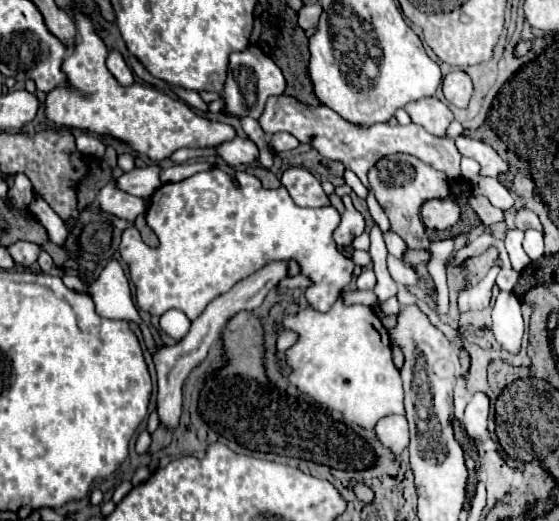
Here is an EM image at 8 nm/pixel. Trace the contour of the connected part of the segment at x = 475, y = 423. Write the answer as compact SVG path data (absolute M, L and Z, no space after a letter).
M477 391L467 403L465 417L463 417L463 429L471 439L487 437L487 417L489 417L489 397Z

